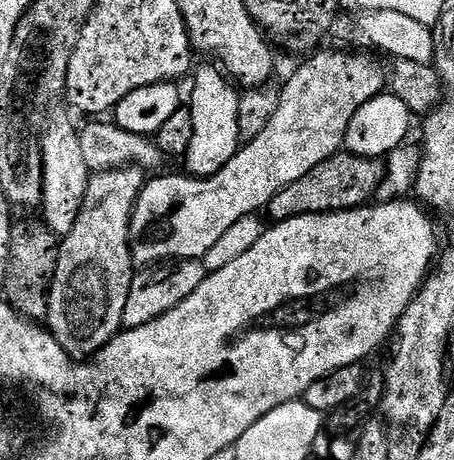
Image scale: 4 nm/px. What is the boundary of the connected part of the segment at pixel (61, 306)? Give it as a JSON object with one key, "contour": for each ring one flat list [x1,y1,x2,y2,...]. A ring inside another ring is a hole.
{"contour":[[136,167,96,172,89,180,75,229,60,240,47,327,75,360,92,360,123,330,123,311,127,309,127,297,135,281,129,226,146,182,146,172]]}

